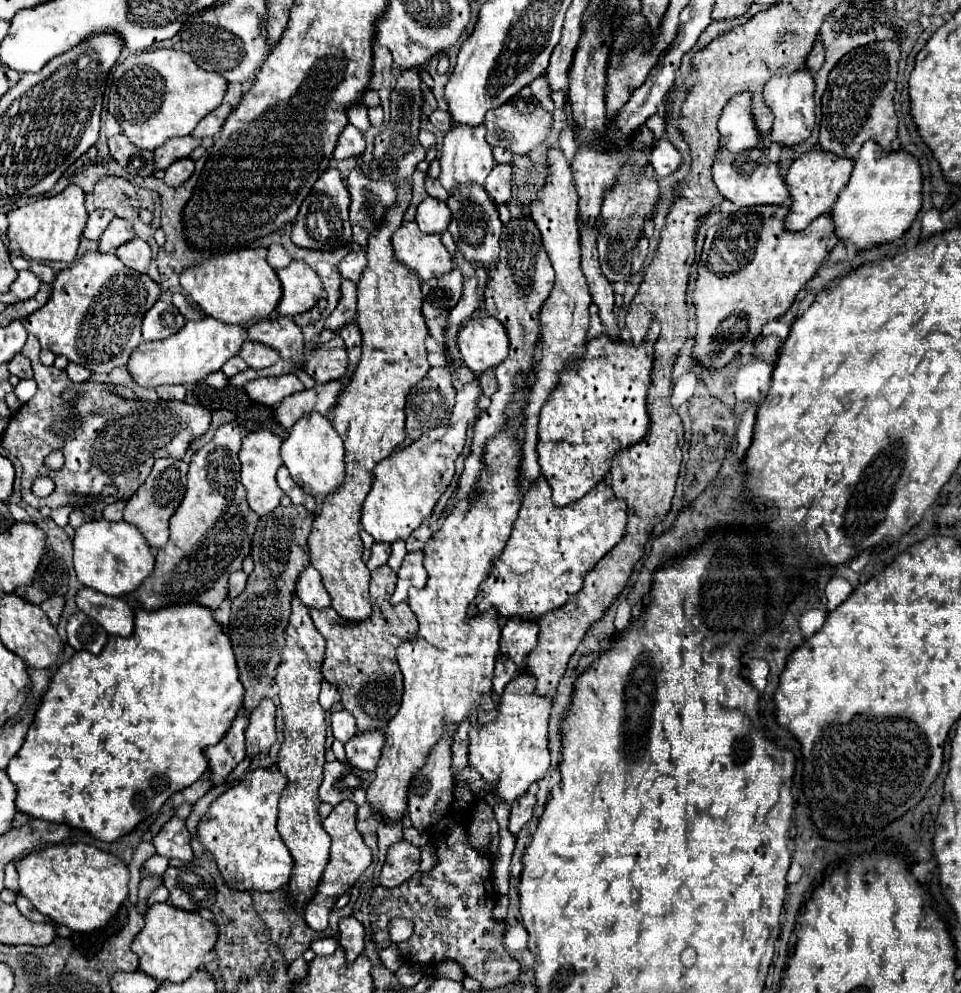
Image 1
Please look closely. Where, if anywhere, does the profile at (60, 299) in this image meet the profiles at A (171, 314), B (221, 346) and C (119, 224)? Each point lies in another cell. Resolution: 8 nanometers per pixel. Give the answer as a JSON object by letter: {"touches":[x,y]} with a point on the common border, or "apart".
{"A":{"touches":[144,317]},"B":{"touches":[131,352]},"C":{"touches":[105,251]}}

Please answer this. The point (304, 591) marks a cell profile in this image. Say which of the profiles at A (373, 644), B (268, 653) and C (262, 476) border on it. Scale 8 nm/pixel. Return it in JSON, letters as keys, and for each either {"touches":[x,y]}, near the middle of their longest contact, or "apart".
{"A":{"touches":[318,607]},"B":{"touches":[296,578]},"C":"apart"}

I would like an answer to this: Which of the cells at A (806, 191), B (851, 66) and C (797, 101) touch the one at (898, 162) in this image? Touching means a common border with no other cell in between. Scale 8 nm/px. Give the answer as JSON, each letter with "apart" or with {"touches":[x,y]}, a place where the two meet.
{"A":{"touches":[844,187]},"B":{"touches":[876,142]},"C":"apart"}

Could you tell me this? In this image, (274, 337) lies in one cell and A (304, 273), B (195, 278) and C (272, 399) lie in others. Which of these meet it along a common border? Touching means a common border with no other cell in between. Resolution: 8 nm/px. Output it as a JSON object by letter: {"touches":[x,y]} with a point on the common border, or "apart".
{"A":{"touches":[284,315]},"B":{"touches":[270,320]},"C":{"touches":[300,379]}}

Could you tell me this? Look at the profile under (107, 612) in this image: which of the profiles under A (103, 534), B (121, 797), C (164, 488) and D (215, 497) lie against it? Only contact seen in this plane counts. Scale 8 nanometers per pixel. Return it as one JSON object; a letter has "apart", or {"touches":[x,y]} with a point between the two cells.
{"A":{"touches":[103,592]},"B":{"touches":[132,629]},"C":"apart","D":{"touches":[128,601]}}

